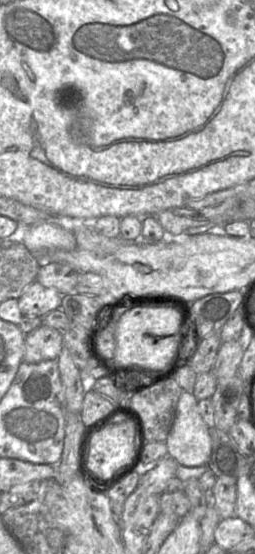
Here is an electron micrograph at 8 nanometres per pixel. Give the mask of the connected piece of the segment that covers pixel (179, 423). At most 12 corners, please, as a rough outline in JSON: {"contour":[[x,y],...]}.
{"contour":[[180,395],[165,443],[178,465],[207,465],[210,428]]}

